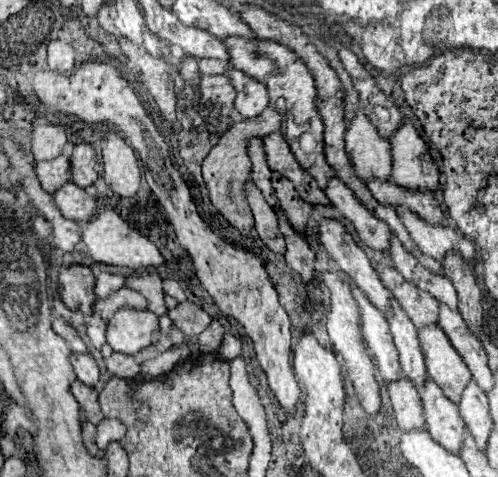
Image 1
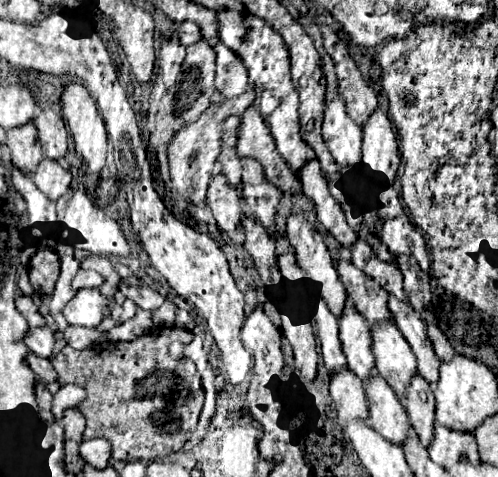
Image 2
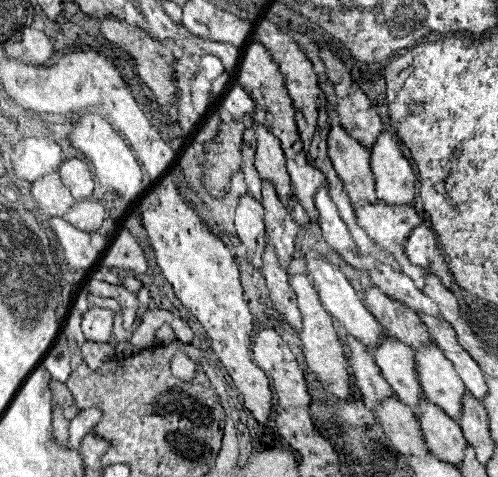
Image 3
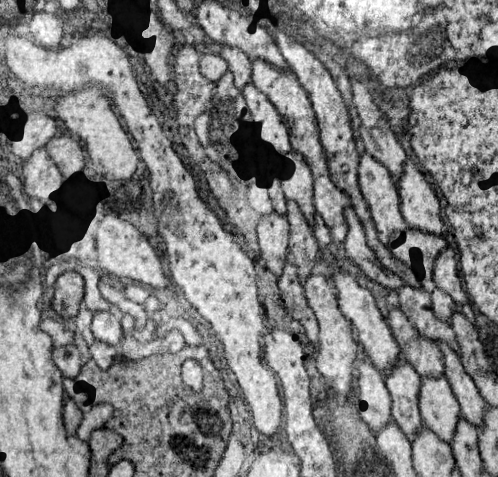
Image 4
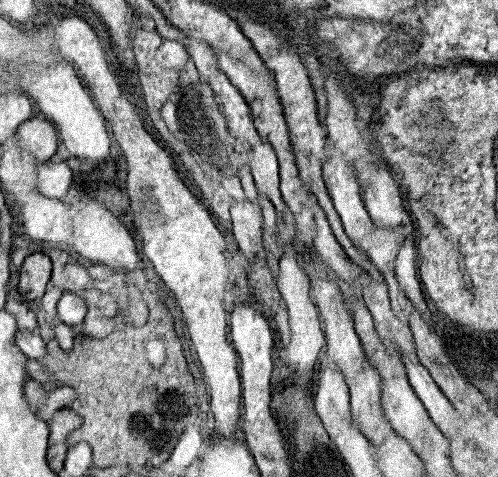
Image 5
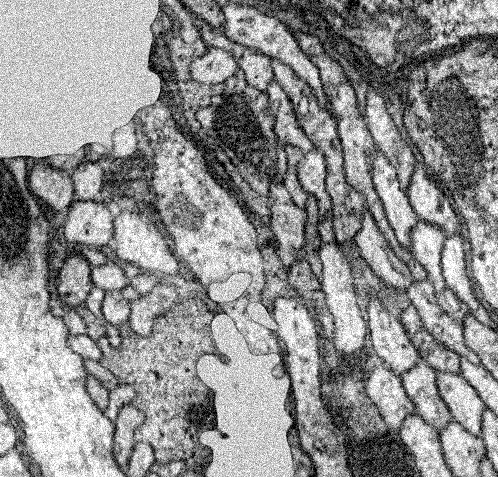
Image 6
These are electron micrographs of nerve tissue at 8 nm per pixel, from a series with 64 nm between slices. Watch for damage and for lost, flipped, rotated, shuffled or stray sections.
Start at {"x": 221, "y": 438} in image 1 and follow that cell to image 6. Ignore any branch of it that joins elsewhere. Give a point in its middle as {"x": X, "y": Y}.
{"x": 192, "y": 401}

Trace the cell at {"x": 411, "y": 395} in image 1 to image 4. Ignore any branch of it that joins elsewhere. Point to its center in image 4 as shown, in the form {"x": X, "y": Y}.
{"x": 395, "y": 446}

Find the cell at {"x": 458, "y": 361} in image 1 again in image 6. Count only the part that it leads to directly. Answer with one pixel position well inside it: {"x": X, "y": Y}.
{"x": 464, "y": 401}

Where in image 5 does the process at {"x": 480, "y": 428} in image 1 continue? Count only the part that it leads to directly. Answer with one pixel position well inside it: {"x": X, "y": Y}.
{"x": 437, "y": 456}

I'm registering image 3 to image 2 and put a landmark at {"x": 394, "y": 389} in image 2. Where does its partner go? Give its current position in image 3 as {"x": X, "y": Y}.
{"x": 438, "y": 401}

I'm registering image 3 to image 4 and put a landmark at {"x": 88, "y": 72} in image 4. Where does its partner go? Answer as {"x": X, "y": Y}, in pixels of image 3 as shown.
{"x": 82, "y": 87}

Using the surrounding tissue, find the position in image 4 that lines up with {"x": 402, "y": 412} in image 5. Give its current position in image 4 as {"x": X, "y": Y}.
{"x": 441, "y": 415}

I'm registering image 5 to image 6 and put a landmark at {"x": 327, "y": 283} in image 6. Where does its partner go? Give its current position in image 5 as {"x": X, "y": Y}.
{"x": 287, "y": 293}

